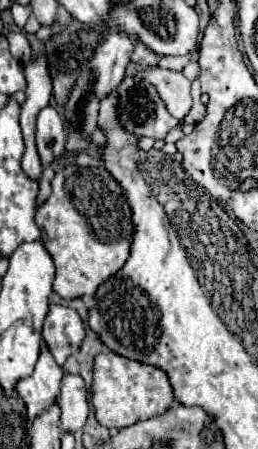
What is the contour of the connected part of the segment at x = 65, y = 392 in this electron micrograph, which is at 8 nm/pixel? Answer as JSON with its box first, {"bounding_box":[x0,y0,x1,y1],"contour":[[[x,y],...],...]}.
{"bounding_box":[60,375,88,433],"contour":[[[64,375],[60,387],[60,431],[62,433],[76,433],[84,427],[88,417],[88,397],[86,387],[80,375]]]}

